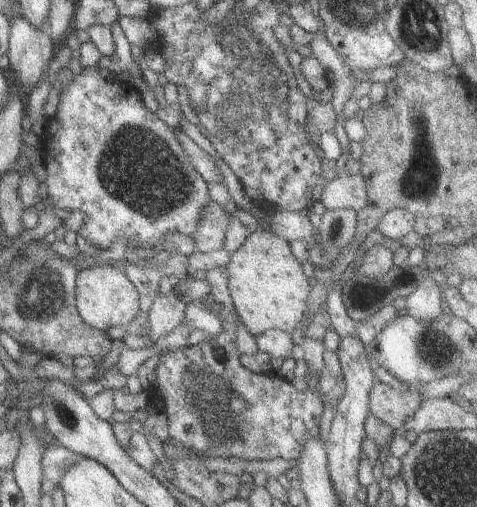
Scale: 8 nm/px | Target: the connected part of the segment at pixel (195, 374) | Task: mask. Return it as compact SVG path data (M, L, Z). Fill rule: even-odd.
M210 270L210 274L206 274L206 279L210 278L210 287L212 292L205 299L202 299L202 306L206 306L207 309L212 310L216 313L220 320L221 326L223 330L221 334L218 334L216 337L207 338L203 342L196 344L196 346L190 347L182 347L177 351L169 351L165 350L160 355L160 362L158 362L158 366L156 366L156 371L154 372L154 376L152 379L152 388L154 388L154 394L150 394L150 400L152 402L156 402L156 400L162 400L162 408L164 408L164 412L166 412L168 425L169 425L169 439L168 441L172 443L174 446L183 447L184 449L196 450L196 452L200 453L203 456L208 456L211 458L222 458L222 459L261 459L270 461L276 458L283 458L285 460L298 459L303 442L307 438L310 433L317 433L318 436L320 433L319 430L319 420L321 414L323 413L325 407L321 402L321 399L310 389L306 389L303 391L296 390L294 386L292 386L291 382L288 382L285 378L283 378L280 373L276 374L255 374L242 366L239 362L240 352L237 350L236 346L236 317L232 314L234 310L234 306L230 302L226 302L226 297L228 296L228 292L226 292L226 270ZM216 350L222 350L224 354L221 357L216 356Z

